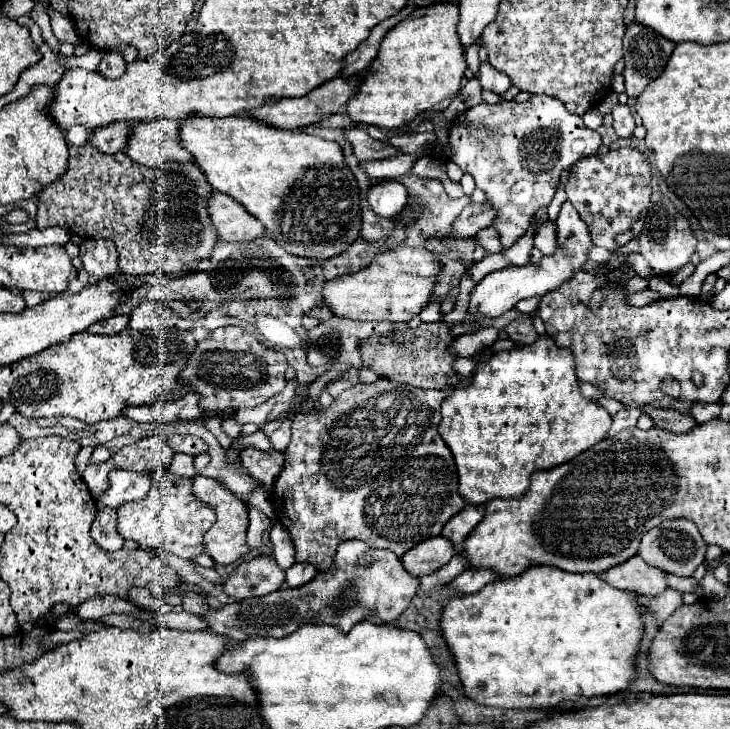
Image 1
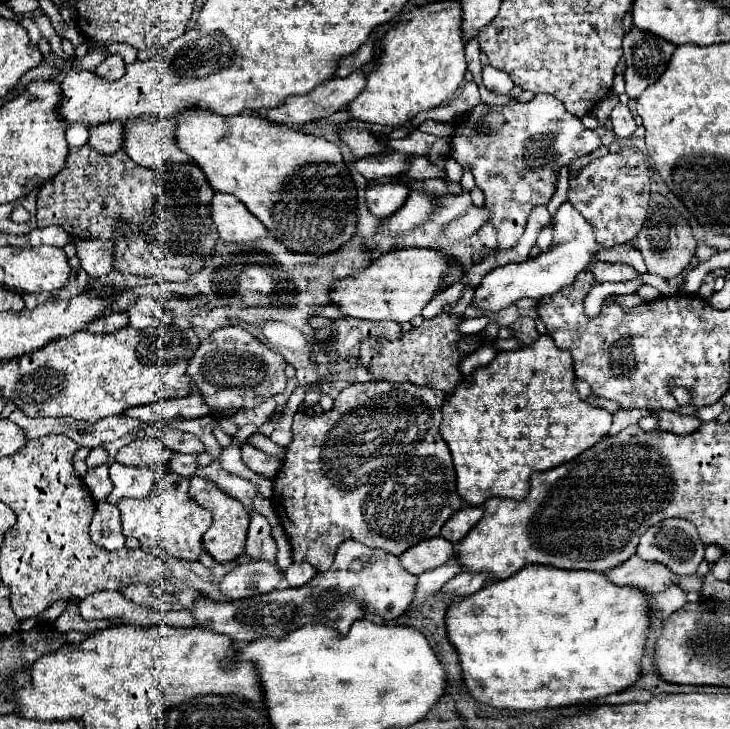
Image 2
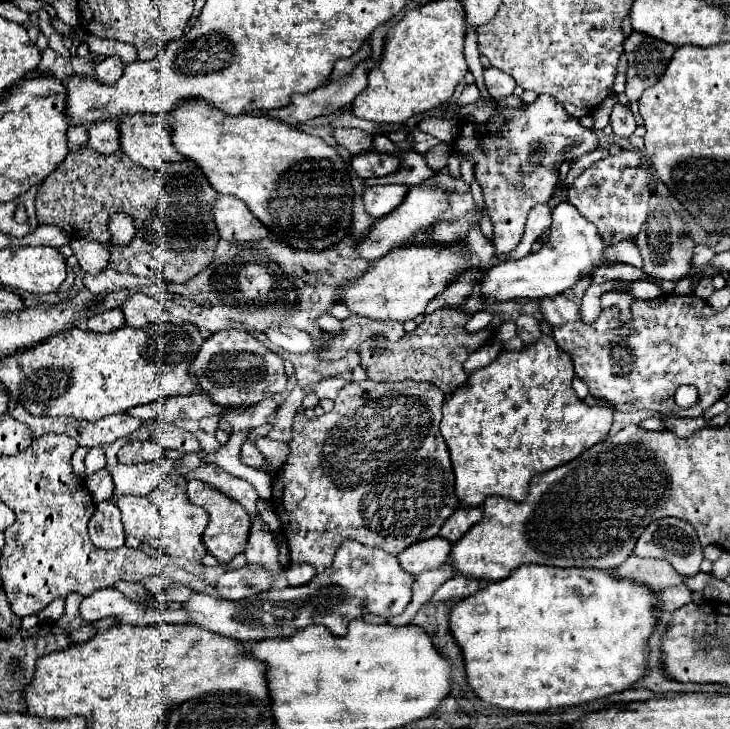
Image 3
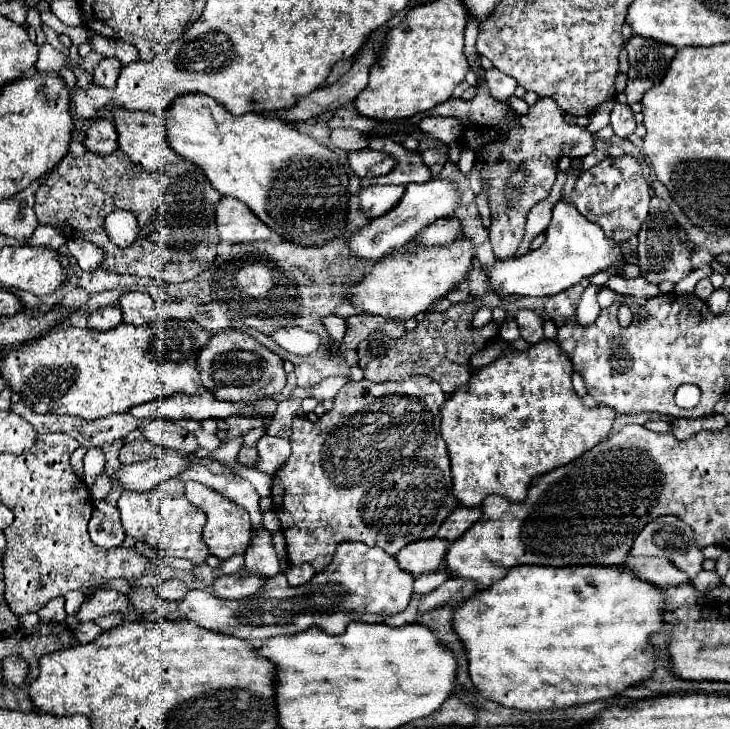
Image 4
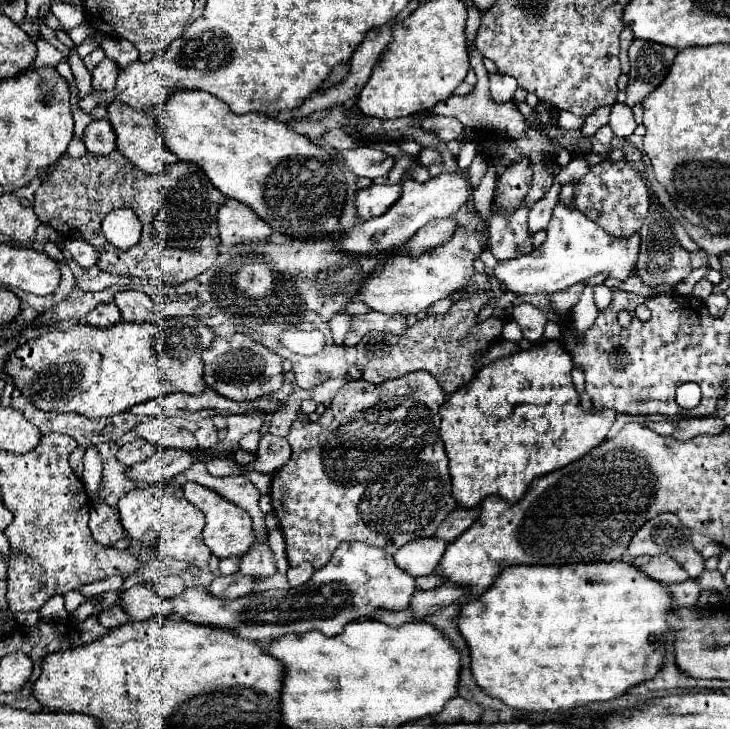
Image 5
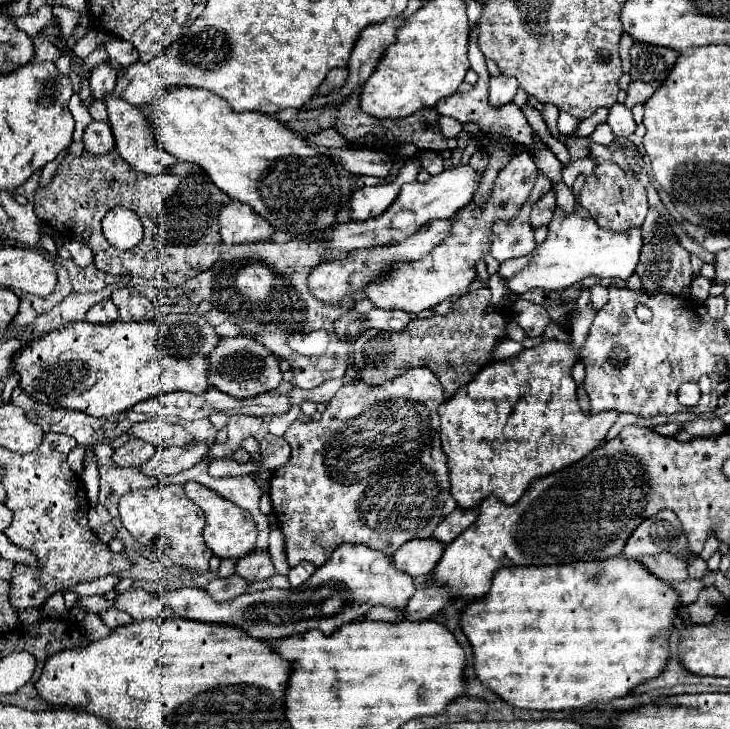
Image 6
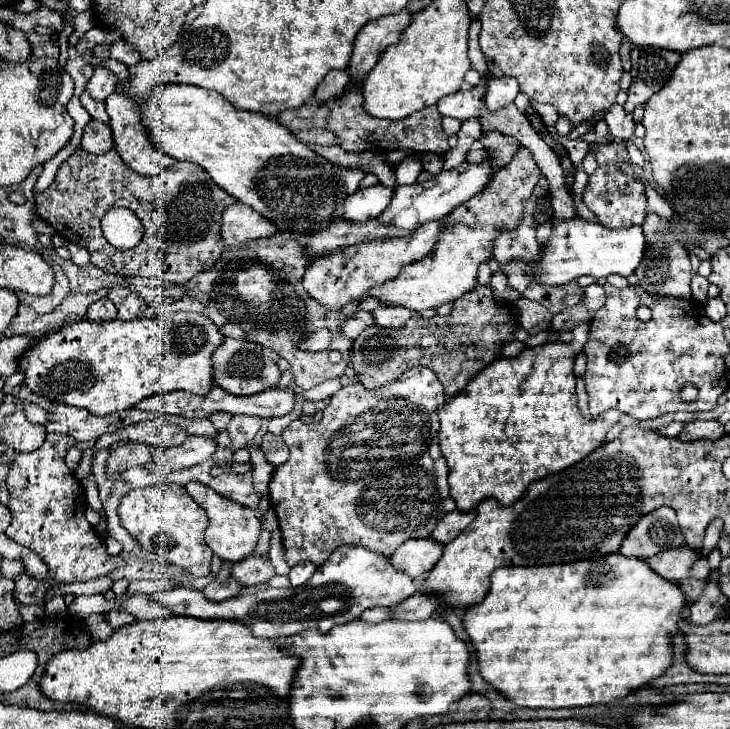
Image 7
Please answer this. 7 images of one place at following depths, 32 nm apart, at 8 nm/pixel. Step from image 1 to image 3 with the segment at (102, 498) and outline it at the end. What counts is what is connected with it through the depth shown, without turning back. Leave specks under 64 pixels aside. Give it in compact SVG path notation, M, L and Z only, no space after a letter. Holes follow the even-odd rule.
M166 458L162 462L152 464L116 464L110 470L110 476L116 484L114 488L114 500L120 496L146 496L152 488L156 488L166 474L172 474L176 466L176 458Z

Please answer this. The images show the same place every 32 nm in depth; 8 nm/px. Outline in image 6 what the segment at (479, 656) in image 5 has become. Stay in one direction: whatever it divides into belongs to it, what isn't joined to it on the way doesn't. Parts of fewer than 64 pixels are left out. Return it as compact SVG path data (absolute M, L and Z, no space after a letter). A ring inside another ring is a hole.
M622 556L610 558L610 560L596 560L596 562L576 562L576 564L560 564L560 566L512 566L512 568L502 568L496 572L494 582L490 590L486 592L484 598L472 600L472 604L466 604L462 616L460 616L460 626L462 632L466 634L472 652L474 652L474 670L476 678L500 700L514 708L522 710L574 710L574 708L586 708L588 704L600 704L600 702L610 702L614 698L626 696L632 688L638 684L656 678L668 660L668 636L672 632L672 618L678 616L678 594L652 576L642 564L636 564L636 560L628 560Z

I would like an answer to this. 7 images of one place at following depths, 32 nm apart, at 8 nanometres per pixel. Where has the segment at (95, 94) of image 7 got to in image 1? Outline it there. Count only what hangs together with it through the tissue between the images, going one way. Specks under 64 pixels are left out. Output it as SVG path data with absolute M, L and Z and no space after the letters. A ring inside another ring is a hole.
M116 50L106 52L106 56L100 62L98 72L106 78L120 78L126 72L126 62L122 58L122 52L116 52Z

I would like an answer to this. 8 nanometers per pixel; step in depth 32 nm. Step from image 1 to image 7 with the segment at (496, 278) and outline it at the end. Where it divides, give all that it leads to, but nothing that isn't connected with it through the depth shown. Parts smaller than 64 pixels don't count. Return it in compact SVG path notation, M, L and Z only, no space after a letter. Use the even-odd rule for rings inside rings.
M580 216L560 220L552 218L552 236L548 242L540 244L540 258L532 272L526 274L526 266L522 260L514 260L502 266L502 272L508 278L508 286L518 290L520 294L530 284L544 284L544 286L564 286L580 276L594 276L606 278L610 274L618 274L628 278L638 268L644 254L644 234L642 226L630 226L622 230L608 230L598 222L588 222Z

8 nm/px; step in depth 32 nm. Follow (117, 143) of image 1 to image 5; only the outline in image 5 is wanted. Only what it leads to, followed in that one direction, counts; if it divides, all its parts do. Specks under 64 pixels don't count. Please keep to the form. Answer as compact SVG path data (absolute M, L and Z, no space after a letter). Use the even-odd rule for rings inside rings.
M92 120L84 130L86 150L92 154L110 154L116 148L116 134L108 120Z

